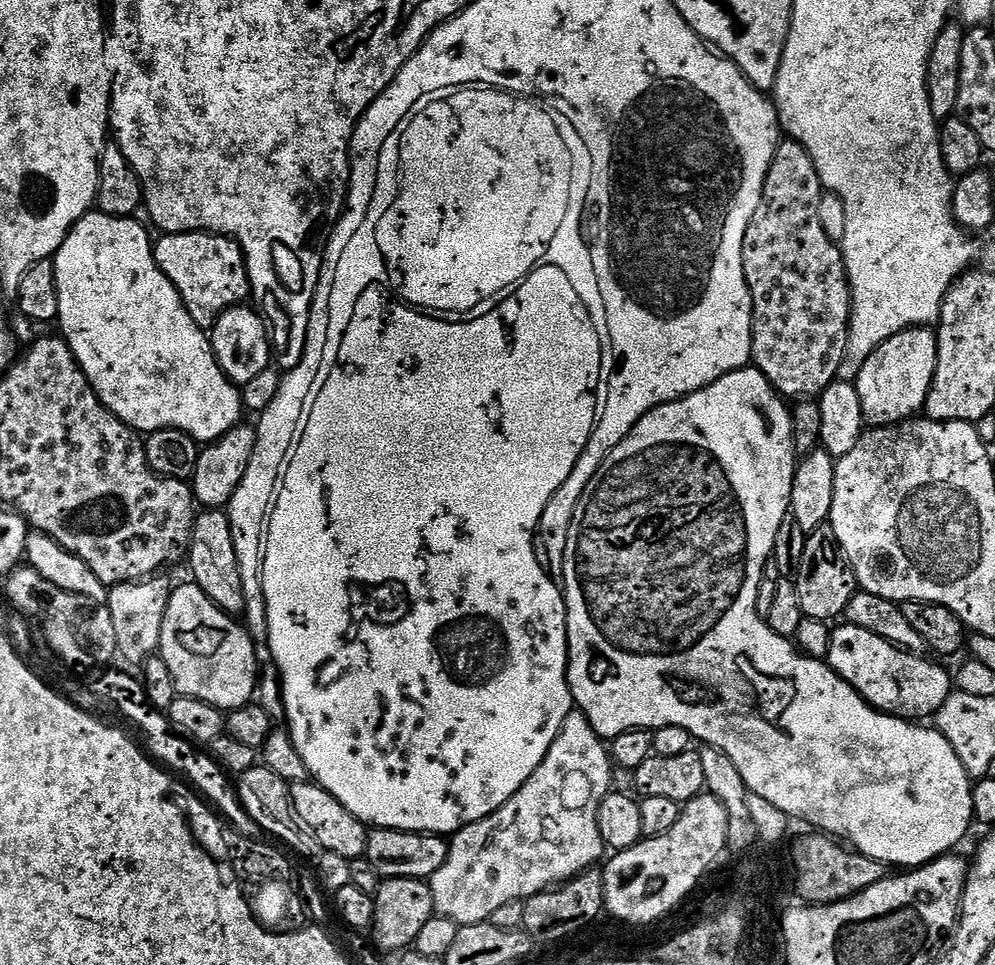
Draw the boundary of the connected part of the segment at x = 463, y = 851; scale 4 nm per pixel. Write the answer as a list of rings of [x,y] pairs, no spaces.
[[[574,710],[568,715],[566,722],[562,722],[562,730],[554,738],[554,742],[550,746],[546,758],[542,758],[538,770],[534,770],[534,774],[530,774],[530,778],[518,790],[518,794],[510,797],[494,814],[490,814],[486,818],[482,818],[478,822],[466,826],[462,831],[455,833],[451,837],[446,862],[430,878],[432,885],[432,907],[435,915],[450,918],[455,924],[461,926],[465,924],[486,924],[491,921],[494,910],[506,906],[506,902],[529,900],[530,897],[573,880],[581,872],[587,872],[593,866],[599,865],[605,859],[606,849],[598,830],[598,806],[608,797],[608,793],[613,787],[613,771],[613,759],[609,749],[606,747],[605,741],[592,729],[586,717],[579,710]]]

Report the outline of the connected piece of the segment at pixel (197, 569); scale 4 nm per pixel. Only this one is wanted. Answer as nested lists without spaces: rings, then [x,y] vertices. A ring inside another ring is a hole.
[[[204,510],[192,523],[192,541],[188,544],[186,564],[192,567],[191,579],[222,611],[229,614],[240,614],[244,611],[244,595],[242,594],[242,574],[238,570],[238,554],[234,554],[232,527],[228,525],[228,517],[220,510]]]

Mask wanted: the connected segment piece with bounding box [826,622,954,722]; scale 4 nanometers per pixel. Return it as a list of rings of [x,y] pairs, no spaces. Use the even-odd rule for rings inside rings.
[[[847,622],[841,625],[841,628],[831,629],[832,641],[826,657],[826,663],[835,670],[837,676],[854,686],[860,697],[880,712],[913,722],[924,718],[920,716],[935,717],[954,691],[950,672],[948,674],[942,665],[935,664],[940,662],[924,654],[907,652],[904,648],[886,642],[886,638],[878,638],[878,634],[870,634],[870,630],[862,630]]]

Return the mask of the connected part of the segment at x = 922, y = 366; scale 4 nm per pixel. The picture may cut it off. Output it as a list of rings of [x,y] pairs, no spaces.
[[[927,327],[908,328],[880,344],[863,364],[854,381],[865,425],[884,427],[915,417],[928,397],[936,364],[935,333]]]

